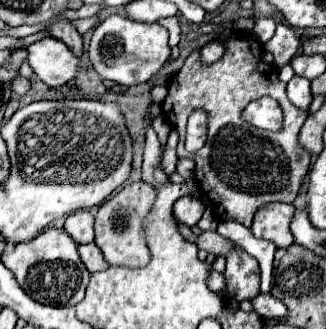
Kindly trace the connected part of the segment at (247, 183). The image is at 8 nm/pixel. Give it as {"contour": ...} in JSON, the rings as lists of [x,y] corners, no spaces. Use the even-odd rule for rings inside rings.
{"contour":[[[226,30],[222,38],[226,38],[226,52],[218,62],[208,66],[200,64],[198,52],[192,52],[186,58],[184,66],[168,86],[168,96],[162,102],[162,114],[180,132],[178,158],[190,158],[184,148],[186,120],[194,108],[204,108],[208,112],[208,140],[192,154],[192,160],[196,162],[194,178],[206,196],[210,196],[218,220],[234,220],[244,226],[252,226],[256,210],[264,204],[276,200],[290,204],[298,196],[310,166],[310,154],[298,144],[298,132],[308,118],[308,110],[300,110],[288,102],[286,84],[280,82],[276,66],[262,62],[262,44],[254,36]],[[262,96],[270,96],[282,106],[282,130],[256,130],[240,118],[244,106]],[[234,128],[240,128],[242,134],[236,134],[238,130]]]}

